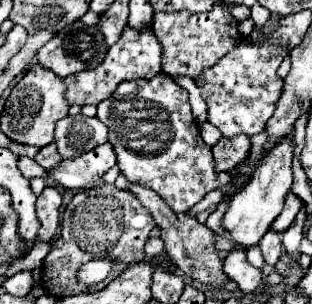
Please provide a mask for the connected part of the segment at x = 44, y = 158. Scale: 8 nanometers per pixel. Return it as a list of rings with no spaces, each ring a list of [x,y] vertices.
[[[52,142],[52,144],[48,144],[46,148],[40,148],[40,152],[36,154],[36,158],[34,158],[46,172],[50,172],[50,170],[54,170],[54,168],[58,168],[58,164],[62,162],[62,156],[58,154],[58,150],[56,150],[56,144]]]

